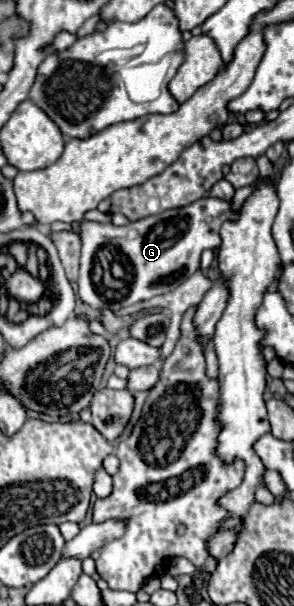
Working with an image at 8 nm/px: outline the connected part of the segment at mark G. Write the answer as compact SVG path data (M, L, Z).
M208 196L194 204L166 210L158 216L146 216L126 226L82 220L78 228L82 240L78 278L80 298L96 310L110 308L116 312L122 306L176 290L200 268L200 254L220 246L218 232L222 222L236 218L236 212L230 210L230 202Z

